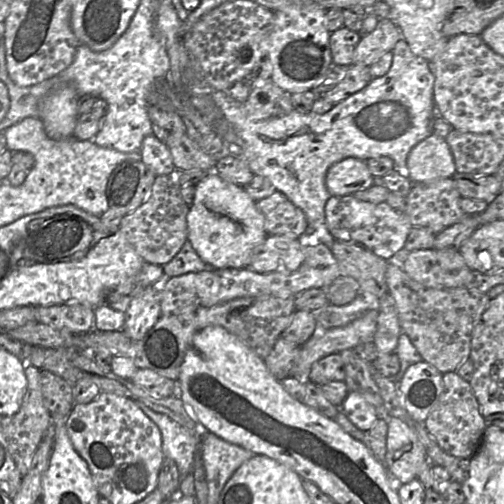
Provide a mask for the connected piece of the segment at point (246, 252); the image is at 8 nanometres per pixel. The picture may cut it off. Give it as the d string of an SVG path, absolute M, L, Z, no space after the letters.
M216 172L210 173L195 185L194 200L187 214L187 240L204 263L214 269L246 268L253 250L266 237L264 216L244 188L226 182Z

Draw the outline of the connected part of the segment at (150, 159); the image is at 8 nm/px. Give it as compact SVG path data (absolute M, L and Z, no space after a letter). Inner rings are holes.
M154 134L144 138L140 148L140 155L142 162L156 176L170 175L177 170L173 164L168 146L155 137Z

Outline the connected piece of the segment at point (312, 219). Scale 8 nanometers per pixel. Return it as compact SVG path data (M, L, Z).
M404 38L395 44L392 53L391 67L384 76L373 78L366 87L334 105L330 111L322 115L313 112L303 114L293 110L282 117L257 119L248 112L245 103L232 99L227 91L214 90L209 86L203 78L202 68L190 55L188 65L183 71L183 85L191 103L210 126L222 115L225 117L231 124L231 130L226 132L223 141L240 146L240 155L236 157L244 159L255 175L267 178L277 191L300 208L306 216L308 226L314 229L313 240L330 248L335 238L328 229L325 216L325 205L331 197L325 184L328 169L349 157L367 161L387 156L393 159L395 170L404 171L410 151L433 132L436 114L434 76L430 70L430 63L416 56Z

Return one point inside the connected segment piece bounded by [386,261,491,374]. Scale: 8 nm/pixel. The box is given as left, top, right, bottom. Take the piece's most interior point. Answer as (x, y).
(440, 323)

